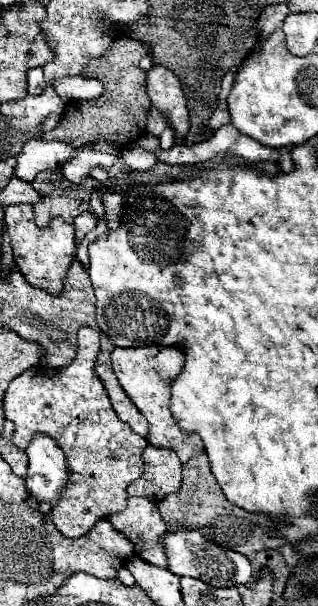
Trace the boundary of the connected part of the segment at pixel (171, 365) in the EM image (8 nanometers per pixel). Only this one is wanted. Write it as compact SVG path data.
M142 346L142 348L114 348L112 352L112 368L114 374L134 402L134 406L146 416L150 424L148 442L156 448L170 448L178 454L182 462L194 458L204 452L204 446L196 434L182 434L176 426L172 412L170 412L170 386L172 380L184 368L184 352L180 346Z

